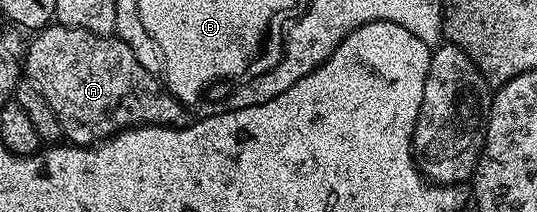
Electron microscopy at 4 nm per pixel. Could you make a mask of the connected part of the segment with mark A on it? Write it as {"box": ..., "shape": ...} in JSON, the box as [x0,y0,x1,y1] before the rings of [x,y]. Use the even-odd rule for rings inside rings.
{"box":[22,22,186,146],"shape":[[[53,22],[46,28],[41,28],[35,33],[36,36],[28,44],[28,53],[22,56],[22,72],[26,77],[27,83],[34,85],[38,90],[38,94],[42,94],[42,98],[46,98],[46,102],[50,102],[50,110],[54,110],[54,118],[58,118],[58,122],[64,131],[63,139],[72,146],[96,146],[108,139],[110,136],[116,136],[119,132],[125,132],[127,128],[138,128],[145,124],[163,124],[165,126],[180,126],[185,123],[186,112],[185,105],[179,100],[174,99],[172,93],[164,87],[159,79],[152,77],[154,74],[152,68],[143,68],[138,62],[138,58],[134,54],[134,50],[130,50],[130,46],[126,46],[126,42],[122,42],[115,35],[99,36],[98,34],[90,34],[81,28],[71,28],[59,22]]]}

